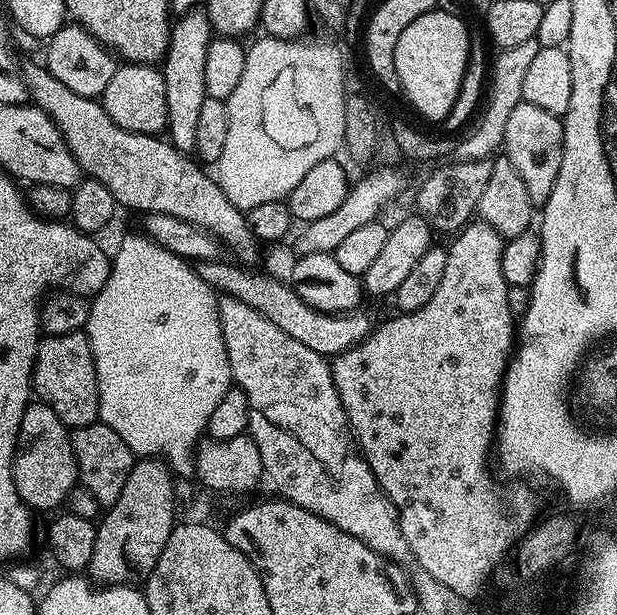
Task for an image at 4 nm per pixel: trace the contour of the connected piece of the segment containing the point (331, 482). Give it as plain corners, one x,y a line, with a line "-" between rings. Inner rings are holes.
222,296
217,306
223,327
223,343
227,359
231,363
233,385
241,389
243,395
247,395
247,433
253,438
255,447
259,447
267,481
281,492
278,494
284,500
327,519
327,523
339,527
339,531
347,531
347,535
355,535
355,539
367,543
371,551
388,557
390,561
408,562
409,548
399,527
397,506
393,505
388,495
381,490
371,467
361,456
361,450
353,440
349,420
343,411
339,391
335,387
330,362
291,338
287,332
281,331
259,311
239,299

